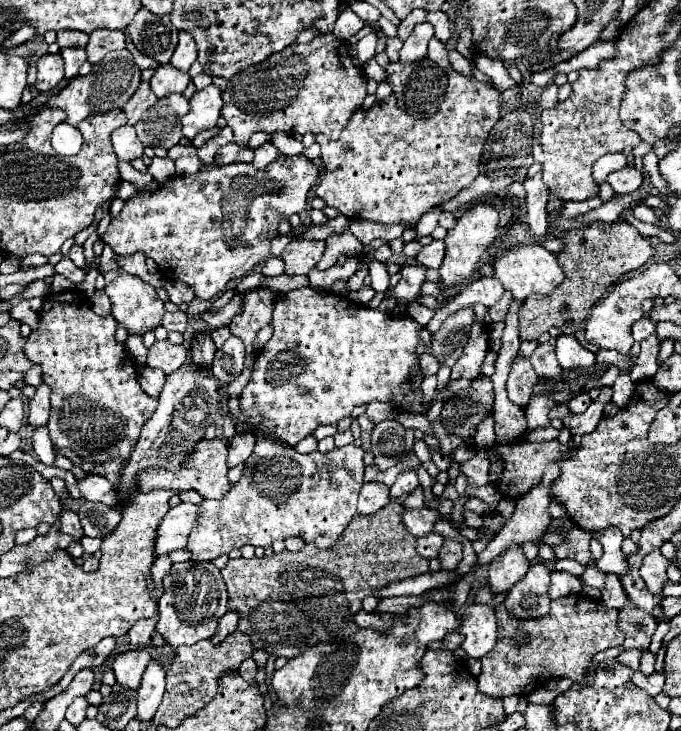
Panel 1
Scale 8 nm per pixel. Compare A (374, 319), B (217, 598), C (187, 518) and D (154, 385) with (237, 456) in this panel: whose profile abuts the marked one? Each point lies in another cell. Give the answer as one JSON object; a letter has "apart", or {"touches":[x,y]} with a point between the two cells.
{"A":{"touches":[247,433]},"B":"apart","C":"apart","D":"apart"}

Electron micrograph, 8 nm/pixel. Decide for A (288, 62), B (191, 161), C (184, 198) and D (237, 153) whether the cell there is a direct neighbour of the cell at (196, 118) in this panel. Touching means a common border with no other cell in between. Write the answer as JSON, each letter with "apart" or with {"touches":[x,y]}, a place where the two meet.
{"A":{"touches":[222,103]},"B":"apart","C":"apart","D":"apart"}

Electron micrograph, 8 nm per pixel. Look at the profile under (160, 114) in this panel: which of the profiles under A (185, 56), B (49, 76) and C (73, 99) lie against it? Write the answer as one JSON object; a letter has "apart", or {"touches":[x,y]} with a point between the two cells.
{"A":"apart","B":"apart","C":"apart"}

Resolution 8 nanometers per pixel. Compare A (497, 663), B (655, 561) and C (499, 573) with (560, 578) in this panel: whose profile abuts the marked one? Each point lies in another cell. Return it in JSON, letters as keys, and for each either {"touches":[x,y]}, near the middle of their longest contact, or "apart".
{"A":{"touches":[565,595]},"B":"apart","C":"apart"}

